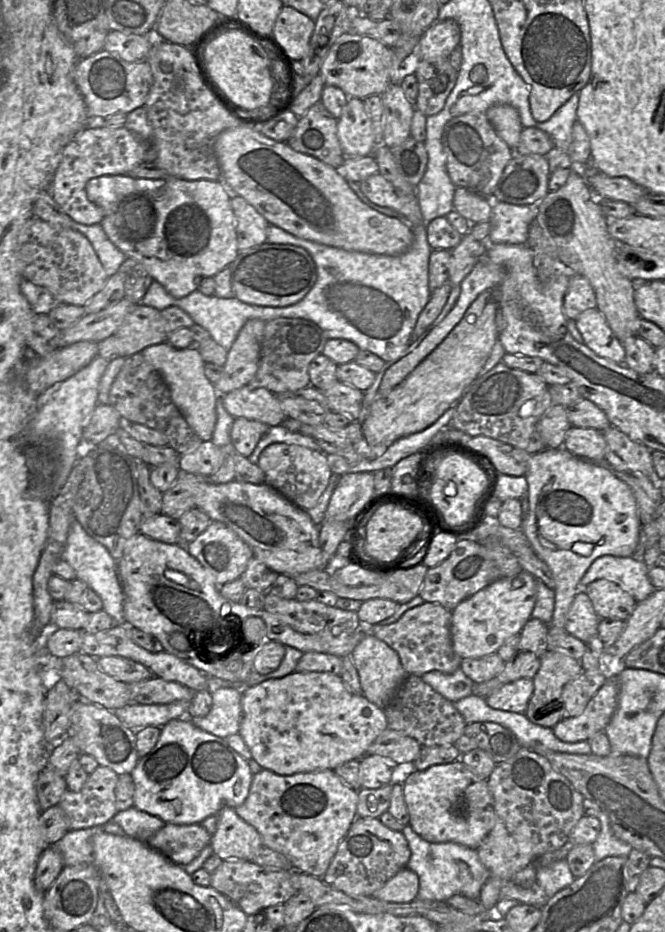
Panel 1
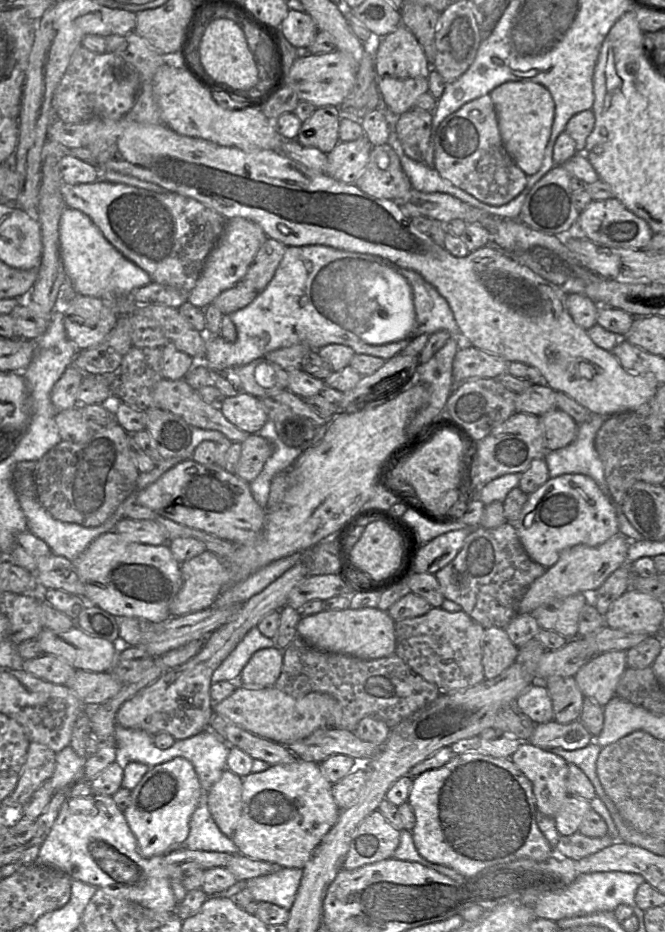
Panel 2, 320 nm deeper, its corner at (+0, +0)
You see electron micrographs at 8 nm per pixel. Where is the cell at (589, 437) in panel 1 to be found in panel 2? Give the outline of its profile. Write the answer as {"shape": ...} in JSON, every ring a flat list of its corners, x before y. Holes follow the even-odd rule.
{"shape":[[553,409,542,415,540,420,548,451,564,448,576,439,579,425,566,412]]}

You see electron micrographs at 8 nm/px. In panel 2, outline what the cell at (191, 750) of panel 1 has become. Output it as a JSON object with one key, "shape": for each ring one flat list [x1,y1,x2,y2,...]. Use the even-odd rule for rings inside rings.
{"shape":[[176,757,150,768,135,788,131,790,130,802,123,811,134,834,143,857,162,856,176,848,185,846,190,830,190,819,201,796,201,785,193,765,185,758]]}

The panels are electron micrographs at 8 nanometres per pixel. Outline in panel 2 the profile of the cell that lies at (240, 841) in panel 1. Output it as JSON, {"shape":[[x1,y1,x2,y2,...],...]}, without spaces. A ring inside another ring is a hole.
{"shape":[[225,769,208,793,208,807,217,826,227,837,233,836,242,810,243,778]]}

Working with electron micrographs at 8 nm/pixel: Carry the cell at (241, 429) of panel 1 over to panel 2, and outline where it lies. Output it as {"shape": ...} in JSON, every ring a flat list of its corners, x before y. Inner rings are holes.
{"shape":[[252,433,240,445,241,454,235,475,250,483,259,475,273,453,273,444,258,433]]}

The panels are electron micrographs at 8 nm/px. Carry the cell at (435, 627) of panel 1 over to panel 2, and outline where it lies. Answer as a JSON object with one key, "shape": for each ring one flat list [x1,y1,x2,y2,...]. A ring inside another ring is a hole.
{"shape":[[432,607,422,616,395,622,395,636,395,654,435,684,440,694,462,691,486,679,482,665,485,628,463,610,449,612]]}

